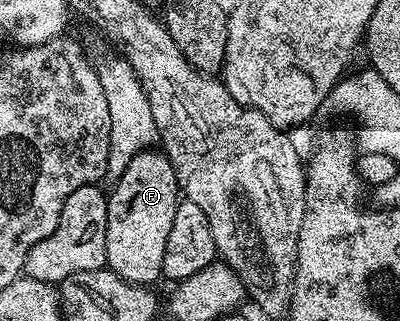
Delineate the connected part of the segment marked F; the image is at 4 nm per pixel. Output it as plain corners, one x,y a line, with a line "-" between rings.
142,152
136,154
127,164
123,176
119,176
119,180
107,194
109,203
107,204
107,256
105,257
105,266
117,273
120,278
127,280
131,284
139,284
140,286
148,287
152,287
154,285
153,282
162,281
163,275
161,269
163,268
163,252
167,248
167,236
171,232
171,220
175,220
175,208
179,201
177,177
171,168
168,158
165,157
164,153
153,153
154,152

